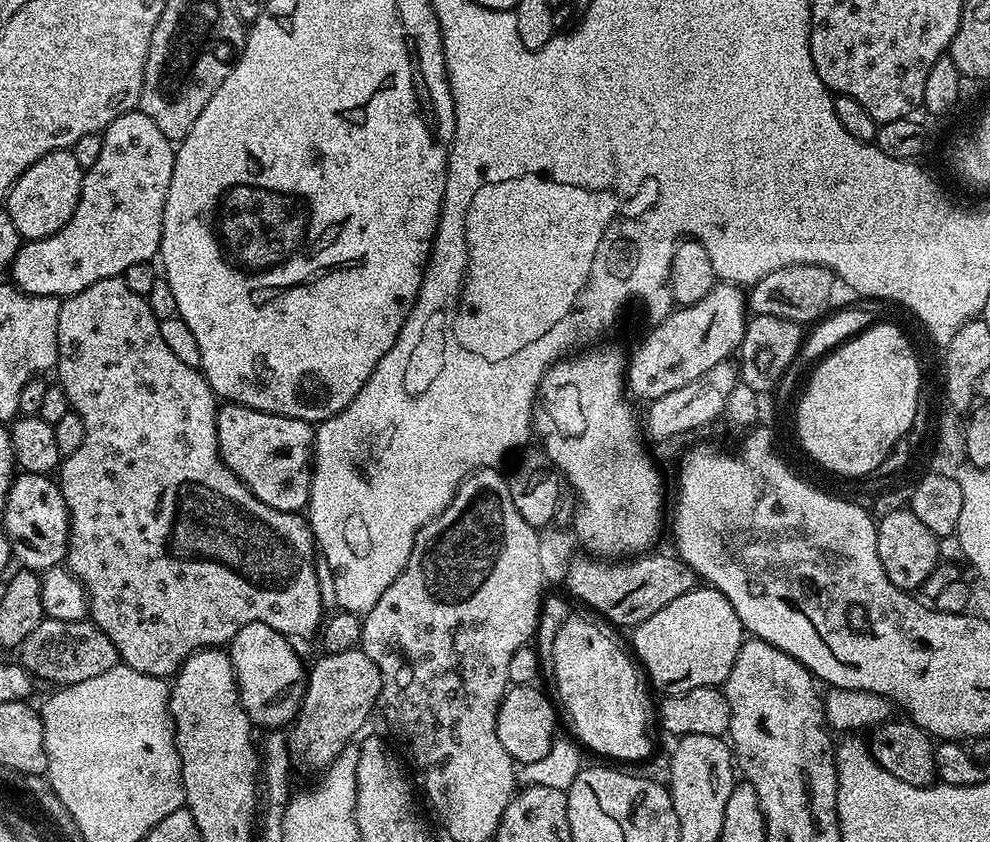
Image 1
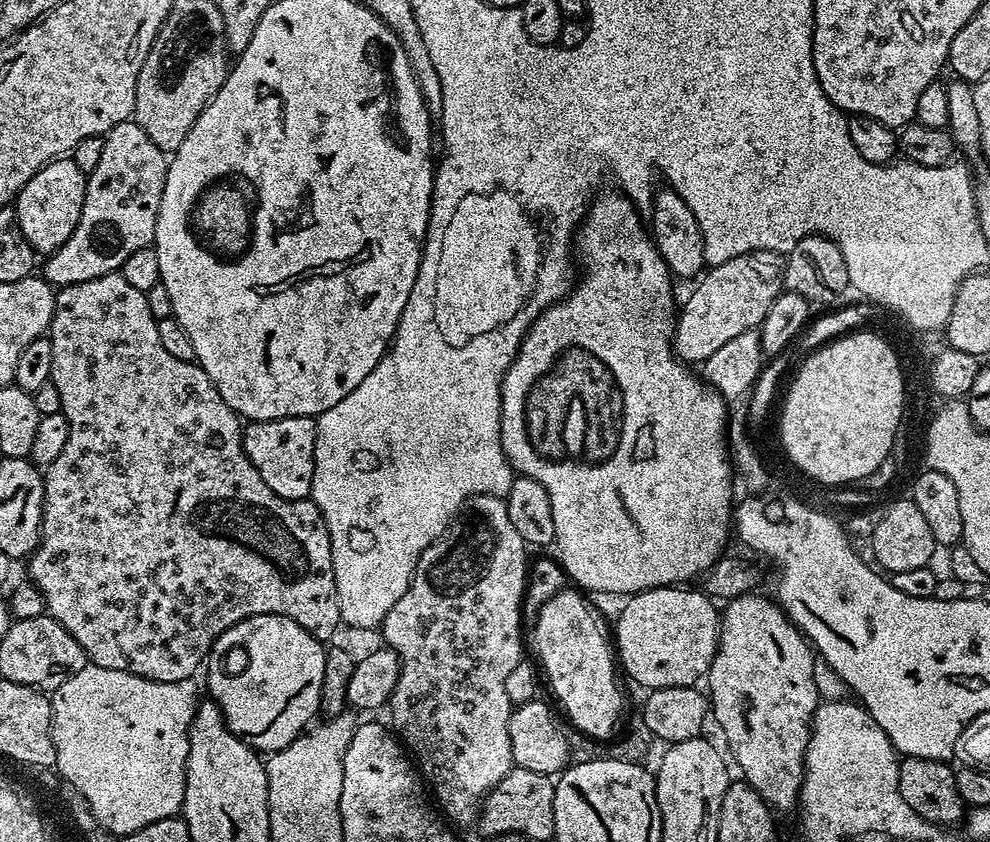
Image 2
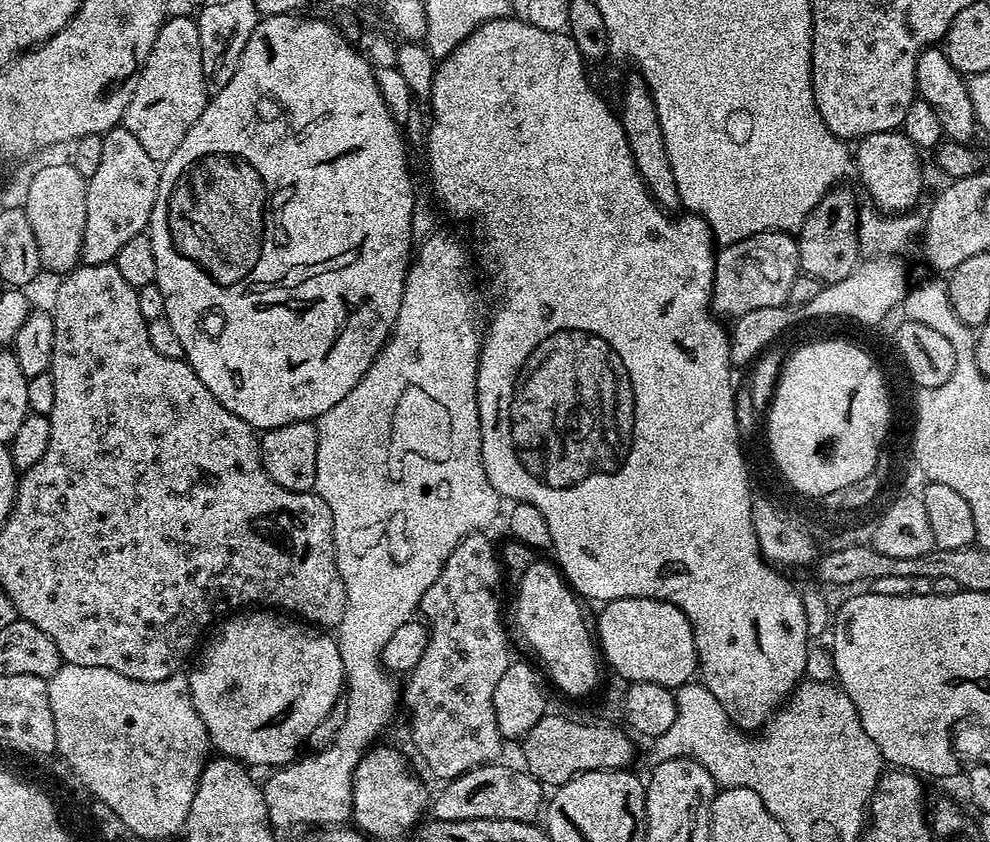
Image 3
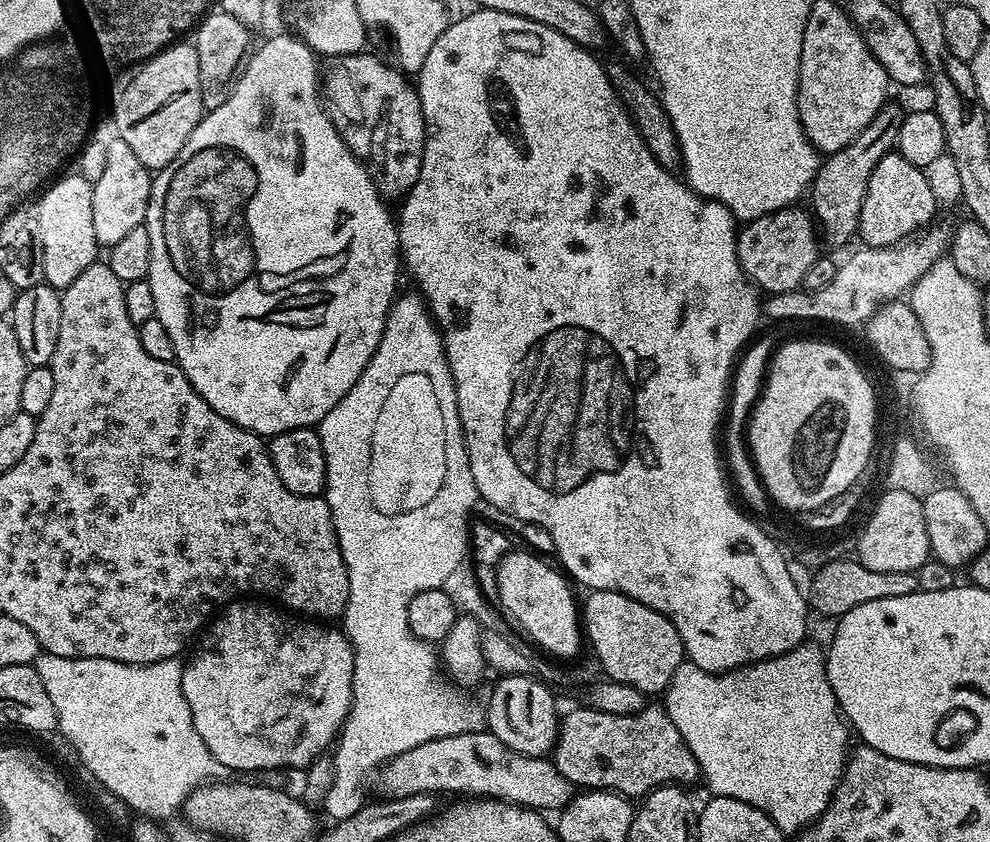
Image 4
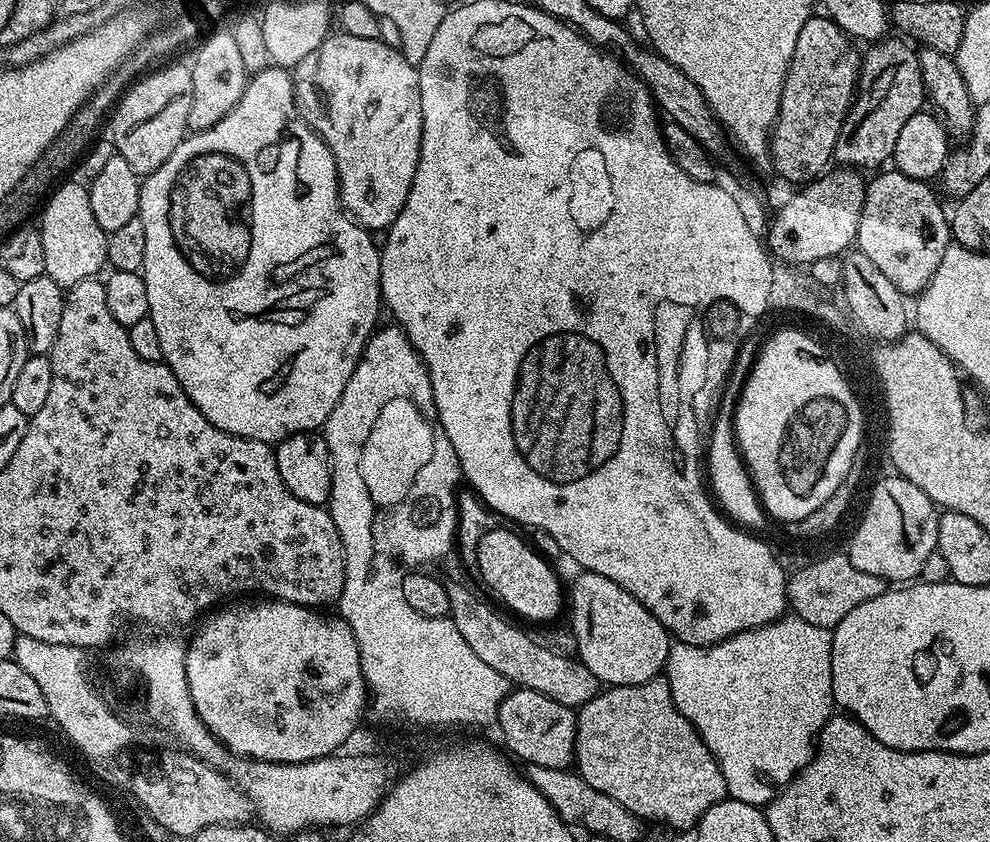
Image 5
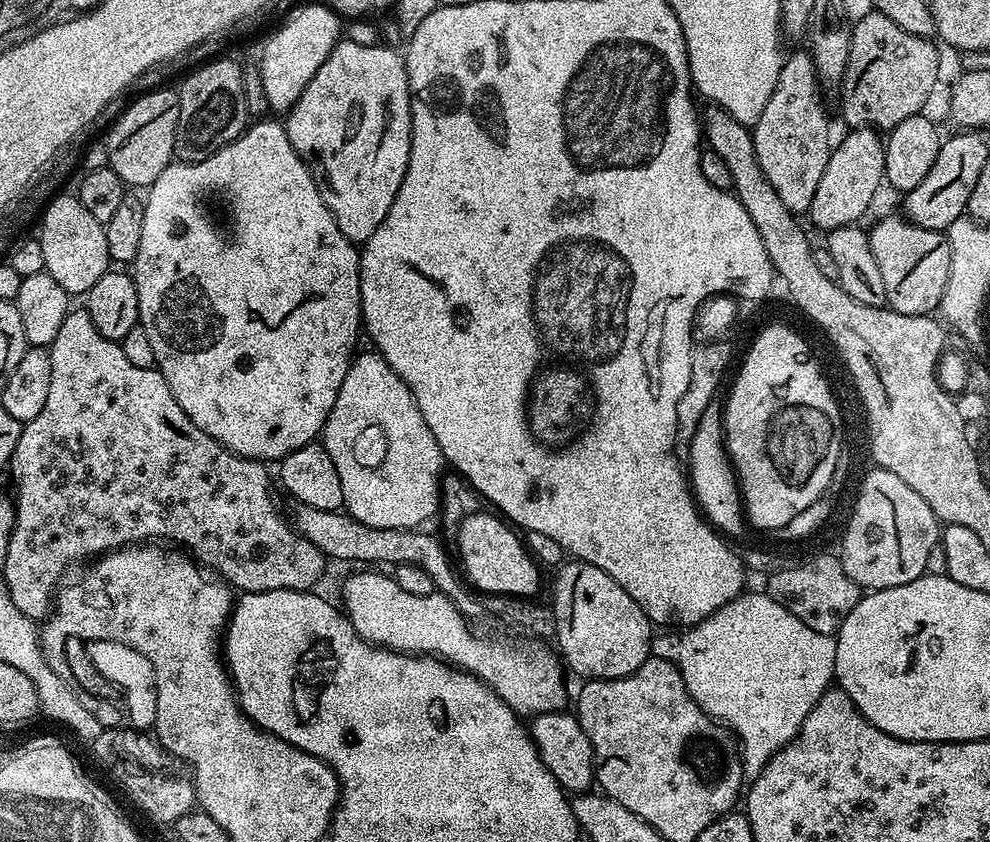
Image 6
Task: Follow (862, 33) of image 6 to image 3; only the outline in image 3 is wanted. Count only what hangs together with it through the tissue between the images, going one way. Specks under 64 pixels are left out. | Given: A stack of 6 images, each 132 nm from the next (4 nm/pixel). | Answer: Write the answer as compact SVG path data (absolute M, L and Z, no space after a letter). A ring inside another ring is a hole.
M848 186L831 188L821 198L818 206L810 210L806 222L798 229L798 254L800 255L800 270L803 275L818 278L821 285L842 282L856 265L861 263L860 251L860 213L856 208L856 196Z

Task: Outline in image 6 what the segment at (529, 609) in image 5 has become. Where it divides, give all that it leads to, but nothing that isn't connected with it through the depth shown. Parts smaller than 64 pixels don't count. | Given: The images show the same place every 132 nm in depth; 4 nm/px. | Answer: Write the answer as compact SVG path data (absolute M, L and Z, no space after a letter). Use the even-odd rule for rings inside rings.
M487 511L470 514L456 535L454 547L460 551L460 560L464 563L463 575L469 581L472 579L481 593L501 592L507 596L535 597L540 588L541 571L537 561L530 555L525 541L521 537L519 540L512 528L499 515Z

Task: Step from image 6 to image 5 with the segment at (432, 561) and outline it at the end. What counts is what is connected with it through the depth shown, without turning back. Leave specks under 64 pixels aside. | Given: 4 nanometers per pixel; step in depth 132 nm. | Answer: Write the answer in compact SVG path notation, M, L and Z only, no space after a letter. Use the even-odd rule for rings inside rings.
M449 583L448 593L452 607L450 619L455 632L462 634L462 638L466 638L466 646L470 646L470 650L474 650L474 654L478 654L482 662L488 663L493 670L498 670L498 674L505 676L513 685L529 688L538 694L546 694L546 698L554 698L554 702L562 702L562 706L573 710L581 708L601 691L600 680L594 678L594 674L590 674L590 670L586 670L586 666L580 663L579 659L563 656L554 650L546 650L546 646L538 646L538 642L534 642L527 631L523 632L518 625L511 624L507 620L509 619L507 615L499 616L486 601L479 600L466 585Z

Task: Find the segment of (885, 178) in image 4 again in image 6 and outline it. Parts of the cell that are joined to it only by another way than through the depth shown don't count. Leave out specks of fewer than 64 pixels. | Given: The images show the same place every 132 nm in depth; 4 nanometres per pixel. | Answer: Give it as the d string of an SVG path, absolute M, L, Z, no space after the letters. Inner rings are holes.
M903 215L884 216L868 232L869 244L885 282L887 307L898 314L926 316L935 313L942 302L950 278L950 242L944 232L926 230Z

